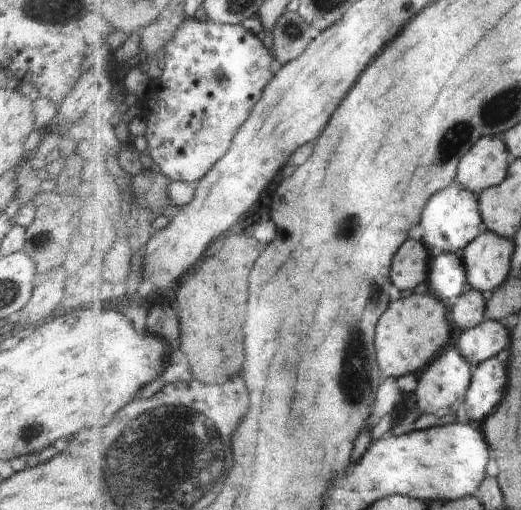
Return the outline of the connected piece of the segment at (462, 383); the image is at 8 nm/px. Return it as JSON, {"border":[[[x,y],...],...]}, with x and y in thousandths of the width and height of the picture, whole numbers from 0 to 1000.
{"border":[[[868,684],[860,692],[852,692],[841,708],[833,708],[833,716],[825,716],[825,724],[818,724],[818,731],[810,735],[810,747],[806,747],[806,759],[798,767],[798,782],[795,790],[806,798],[806,814],[841,814],[845,822],[868,814],[871,806],[871,818],[875,818],[875,806],[887,802],[891,786],[894,786],[894,771],[906,755],[906,716],[902,708],[894,708],[879,684]]]}

